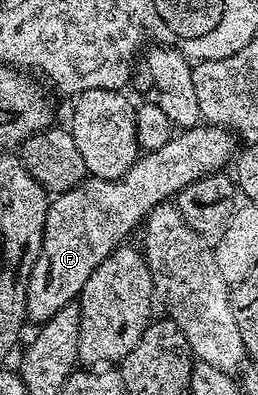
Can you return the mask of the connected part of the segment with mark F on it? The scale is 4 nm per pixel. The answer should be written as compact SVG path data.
M200 125L191 127L188 131L172 134L171 139L159 149L153 149L140 154L138 159L127 173L115 180L101 180L88 177L73 189L63 191L50 200L45 217L43 230L43 244L39 250L39 258L31 269L31 276L27 279L27 293L25 296L25 315L35 325L42 325L57 313L66 303L78 300L81 289L89 277L93 277L93 269L101 265L111 254L121 246L123 239L135 226L142 224L151 210L174 200L181 189L185 189L193 181L206 175L217 175L224 170L223 167L232 162L237 155L235 147L236 136L226 127L213 127Z

